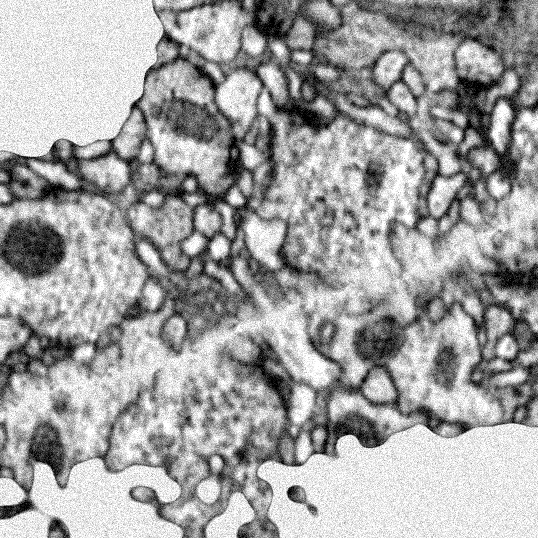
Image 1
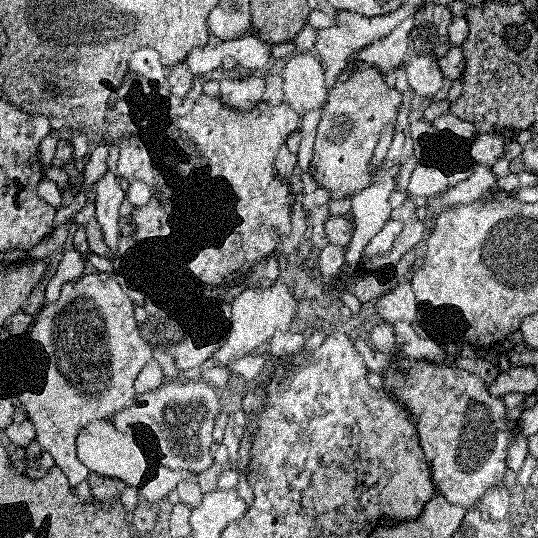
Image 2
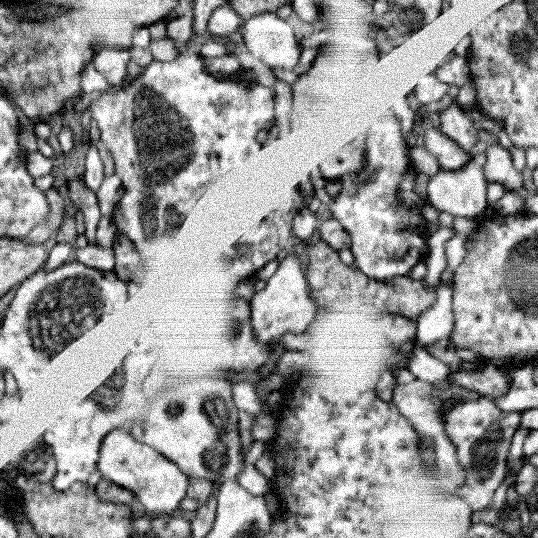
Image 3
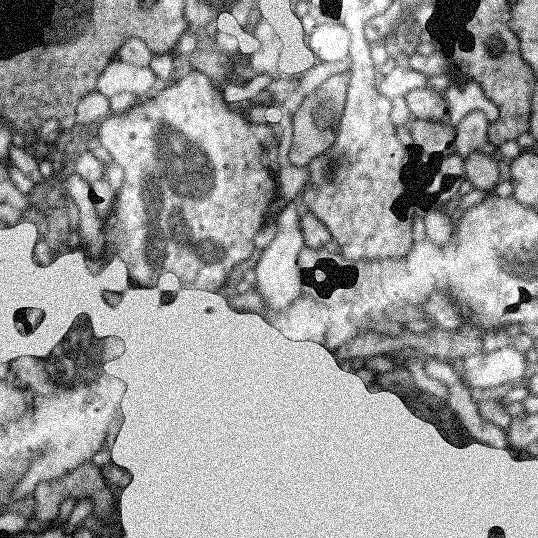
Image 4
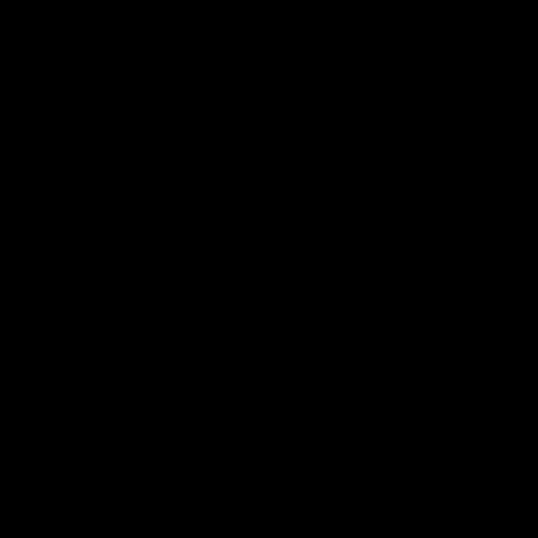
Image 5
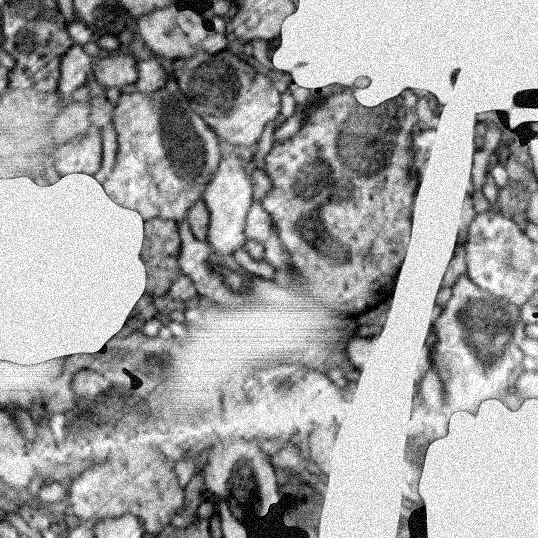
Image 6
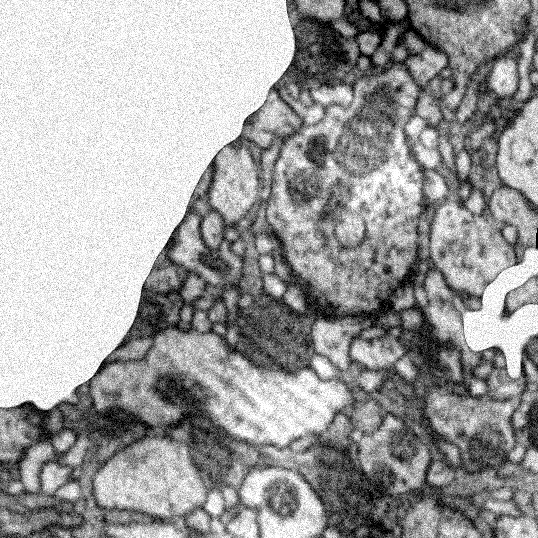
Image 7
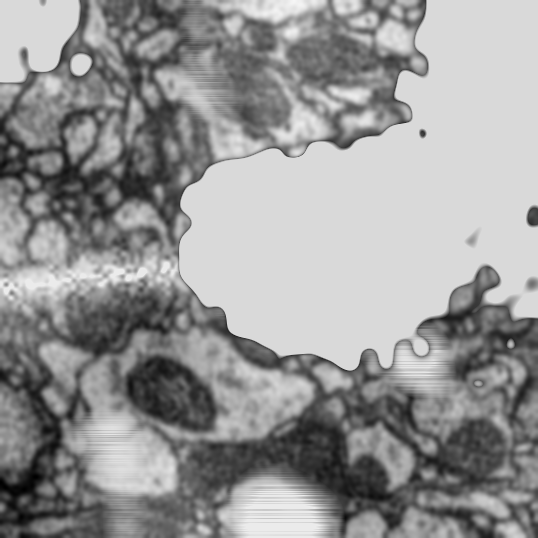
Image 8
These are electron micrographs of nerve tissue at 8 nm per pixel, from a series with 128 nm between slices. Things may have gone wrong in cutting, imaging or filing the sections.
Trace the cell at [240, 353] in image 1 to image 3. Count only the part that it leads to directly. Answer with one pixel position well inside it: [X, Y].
[293, 342]

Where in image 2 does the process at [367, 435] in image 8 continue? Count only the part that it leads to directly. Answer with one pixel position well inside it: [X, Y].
[105, 451]

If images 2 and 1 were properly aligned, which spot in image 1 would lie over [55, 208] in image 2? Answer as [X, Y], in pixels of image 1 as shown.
[495, 205]

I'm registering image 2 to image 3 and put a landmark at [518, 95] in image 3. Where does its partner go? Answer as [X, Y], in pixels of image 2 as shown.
[508, 85]

